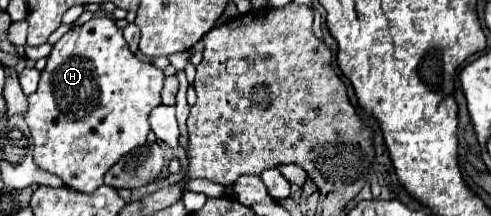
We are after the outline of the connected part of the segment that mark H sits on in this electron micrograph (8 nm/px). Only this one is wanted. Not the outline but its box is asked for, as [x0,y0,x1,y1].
[25,16,163,192]

